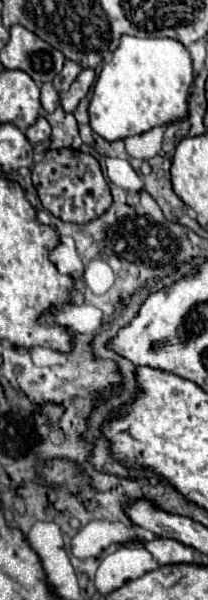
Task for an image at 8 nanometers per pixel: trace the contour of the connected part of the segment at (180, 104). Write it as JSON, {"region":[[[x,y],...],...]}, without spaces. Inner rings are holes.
{"region":[[[122,36],[112,60],[104,64],[90,98],[90,126],[106,140],[124,140],[154,126],[182,120],[188,114],[192,58],[184,44],[172,38]]]}

